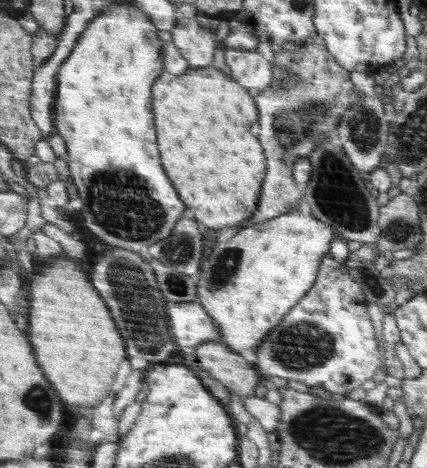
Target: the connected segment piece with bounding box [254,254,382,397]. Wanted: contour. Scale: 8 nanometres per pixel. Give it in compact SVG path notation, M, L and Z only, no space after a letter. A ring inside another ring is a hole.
M326 254L326 260L322 261L322 272L317 272L318 284L313 284L302 298L302 304L298 308L291 308L289 314L281 320L281 324L273 328L267 334L267 338L261 342L256 353L256 363L254 367L264 372L264 377L272 376L286 380L297 380L304 383L308 388L322 387L326 389L333 397L348 396L358 386L362 386L366 380L370 380L376 370L382 366L380 360L380 350L378 342L374 338L374 328L366 312L366 298L360 290L360 285L352 280L347 266L344 262L332 260L329 254ZM342 376L347 378L347 384L340 384Z

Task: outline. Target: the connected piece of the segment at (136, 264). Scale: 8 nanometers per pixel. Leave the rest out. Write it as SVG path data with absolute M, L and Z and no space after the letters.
M114 247L102 261L95 264L91 276L94 286L110 304L113 317L126 336L128 352L132 356L142 356L148 362L156 362L156 365L158 362L168 363L180 348L171 332L170 302L161 289L153 265L138 252Z

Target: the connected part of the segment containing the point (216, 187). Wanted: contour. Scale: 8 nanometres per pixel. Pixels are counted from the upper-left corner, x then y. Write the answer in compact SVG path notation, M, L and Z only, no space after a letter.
M214 65L190 69L182 76L164 71L154 87L154 104L156 104L158 134L160 134L162 158L166 170L170 172L174 184L178 184L182 198L186 200L186 204L190 204L190 210L196 212L198 222L220 230L234 228L249 219L258 204L266 162L264 162L262 146L258 142L248 146L246 142L242 142L244 140L242 130L246 132L248 138L252 138L248 134L248 128L254 120L258 120L259 116L259 112L256 112L257 104L254 104L246 87Z

